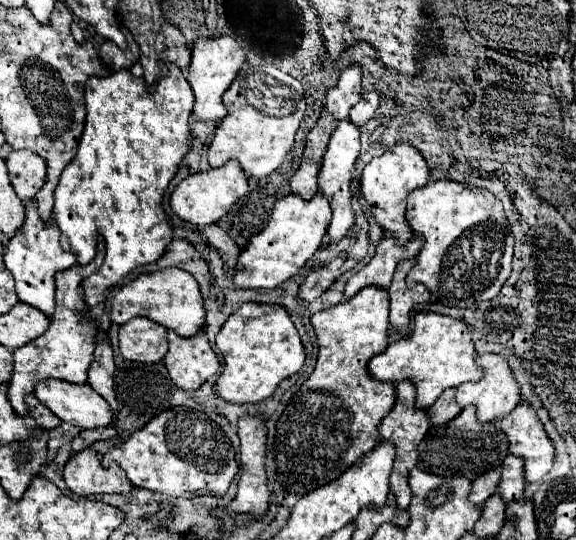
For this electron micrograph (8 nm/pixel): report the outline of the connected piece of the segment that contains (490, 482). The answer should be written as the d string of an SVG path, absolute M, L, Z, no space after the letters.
M494 469L490 473L484 473L484 475L476 477L474 483L472 483L472 491L468 495L468 501L476 507L482 507L482 503L498 491L496 489L498 481L500 481L500 469Z

